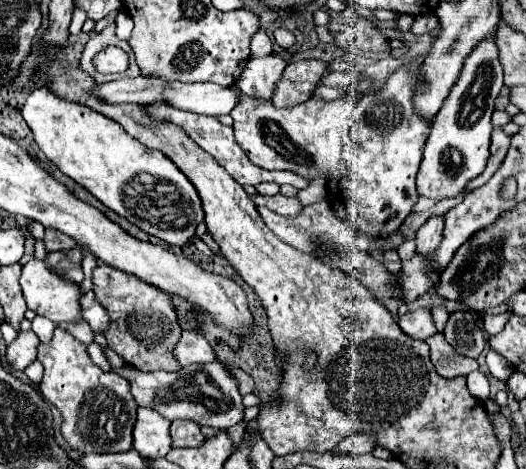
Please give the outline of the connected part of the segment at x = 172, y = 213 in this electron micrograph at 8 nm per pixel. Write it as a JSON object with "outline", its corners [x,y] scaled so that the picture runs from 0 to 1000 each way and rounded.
{"outline":[[[86,181],[55,198],[40,245],[59,271],[74,318],[112,365],[276,497],[321,522],[352,522],[371,501],[375,480],[386,475],[390,454],[371,394],[317,330],[241,288],[222,258],[165,224],[124,215]]]}

